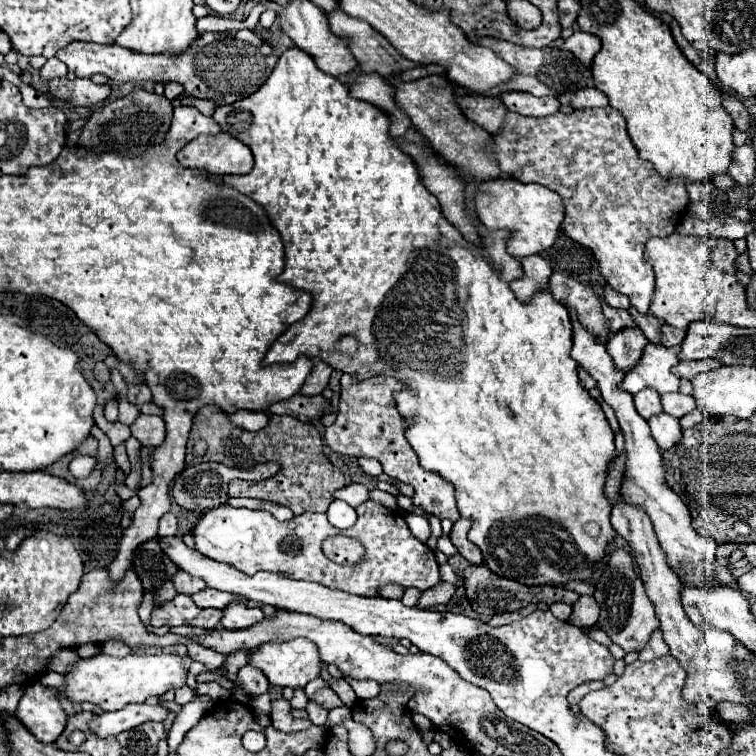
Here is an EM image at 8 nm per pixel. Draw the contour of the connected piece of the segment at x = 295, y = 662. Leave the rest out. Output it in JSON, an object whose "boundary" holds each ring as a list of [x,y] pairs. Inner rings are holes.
{"boundary":[[[289,639],[289,641],[271,641],[271,643],[263,643],[263,647],[251,649],[249,651],[249,665],[261,669],[271,685],[277,687],[305,687],[309,681],[313,681],[315,677],[319,677],[319,653],[317,647],[307,641],[307,639]]]}

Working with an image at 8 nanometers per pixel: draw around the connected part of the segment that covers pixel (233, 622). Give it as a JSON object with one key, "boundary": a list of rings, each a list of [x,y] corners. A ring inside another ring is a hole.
{"boundary":[[[231,603],[231,607],[223,609],[221,625],[225,629],[247,629],[259,621],[263,621],[263,611],[259,607],[247,607],[245,603]]]}

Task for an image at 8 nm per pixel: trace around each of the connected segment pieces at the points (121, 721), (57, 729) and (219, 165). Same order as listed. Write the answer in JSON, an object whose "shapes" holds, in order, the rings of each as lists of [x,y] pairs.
{"shapes":[[[[133,703],[119,711],[95,715],[95,719],[91,719],[91,733],[99,737],[111,737],[147,721],[165,721],[165,717],[167,717],[167,709],[161,707],[159,703],[155,705]]],[[[33,683],[25,689],[15,711],[17,719],[43,743],[55,743],[67,723],[67,713],[59,703],[59,689]]],[[[229,133],[201,135],[187,143],[177,159],[185,167],[205,169],[215,175],[243,175],[253,169],[251,149]]]]}

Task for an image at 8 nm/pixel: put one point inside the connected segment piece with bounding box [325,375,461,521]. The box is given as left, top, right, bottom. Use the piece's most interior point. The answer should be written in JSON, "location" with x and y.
{"location":[368,423]}

